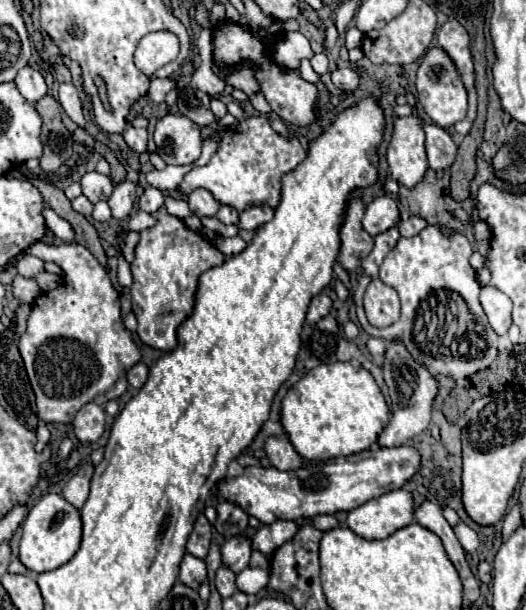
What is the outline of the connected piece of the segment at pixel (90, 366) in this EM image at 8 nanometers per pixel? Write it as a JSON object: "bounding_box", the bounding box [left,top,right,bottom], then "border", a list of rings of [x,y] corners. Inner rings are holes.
{"bounding_box":[19,207,141,423],"border":[[[51,207],[43,209],[43,219],[45,225],[55,233],[55,237],[63,239],[65,243],[47,245],[43,241],[37,241],[35,245],[31,245],[31,253],[43,261],[53,261],[55,265],[59,265],[65,271],[65,279],[59,283],[57,289],[41,293],[41,297],[37,297],[37,301],[33,303],[33,311],[27,321],[27,331],[19,341],[19,351],[37,397],[39,419],[45,423],[71,423],[75,413],[85,403],[93,401],[105,407],[107,401],[119,399],[127,391],[125,373],[141,359],[141,355],[131,337],[131,331],[127,331],[121,323],[120,296],[105,269],[99,265],[99,261],[95,261],[89,249],[85,249],[79,243],[71,243],[75,239],[71,225],[65,219],[57,217],[57,213]]]}

